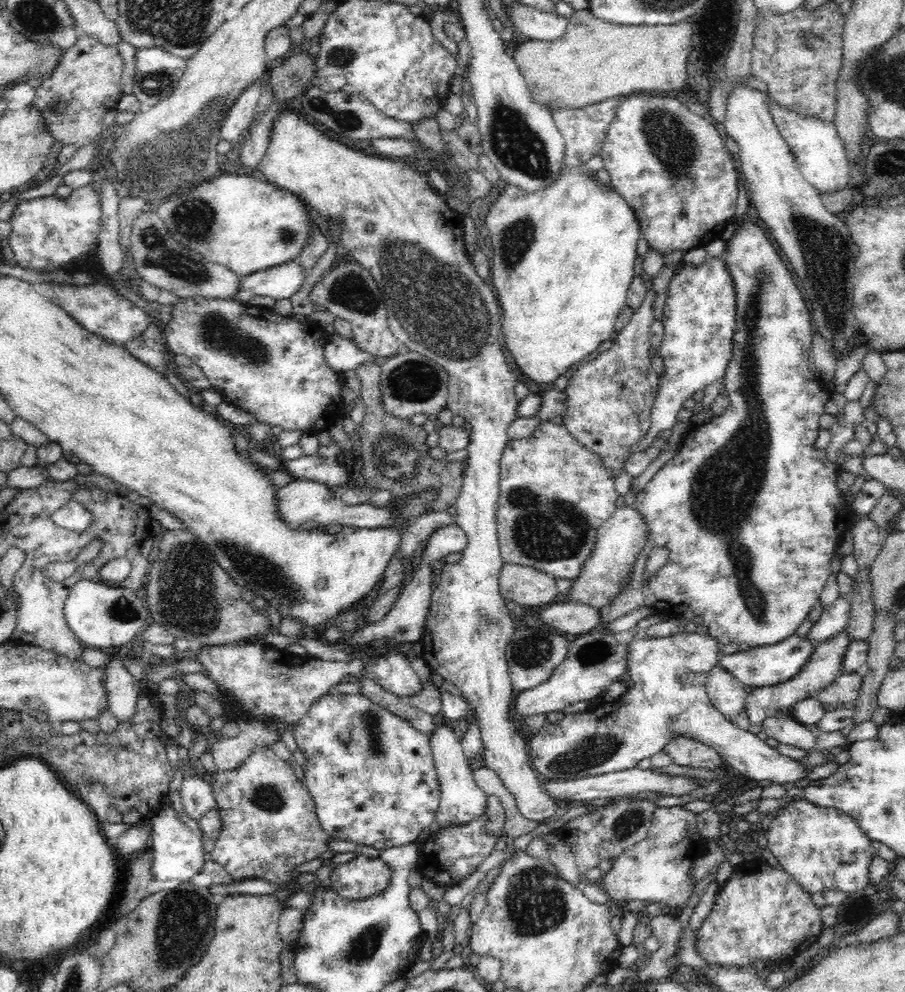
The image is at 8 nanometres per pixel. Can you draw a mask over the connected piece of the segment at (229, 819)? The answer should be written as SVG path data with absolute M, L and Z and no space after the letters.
M254 748L252 754L244 760L244 764L238 766L238 768L233 768L227 771L216 771L213 774L209 775L211 785L212 785L212 794L216 799L216 807L220 813L220 818L222 819L222 830L218 834L214 843L214 848L211 851L212 859L214 862L218 862L220 866L223 866L232 876L234 881L243 881L243 880L262 880L276 883L276 885L285 885L292 880L295 880L297 875L293 874L294 868L308 862L309 860L314 860L314 858L319 858L323 852L328 850L327 841L331 840L331 836L328 836L324 829L319 823L315 808L315 802L312 798L312 795L309 793L309 790L305 786L305 783L300 781L294 774L293 766L289 764L288 761L281 760L274 753L274 749L271 748Z

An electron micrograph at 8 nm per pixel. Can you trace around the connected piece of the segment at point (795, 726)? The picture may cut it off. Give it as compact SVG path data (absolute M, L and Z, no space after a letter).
M790 709L780 712L780 716L766 718L762 726L767 738L774 738L779 743L804 749L808 753L816 750L817 735L806 728L806 725L800 724L793 717Z

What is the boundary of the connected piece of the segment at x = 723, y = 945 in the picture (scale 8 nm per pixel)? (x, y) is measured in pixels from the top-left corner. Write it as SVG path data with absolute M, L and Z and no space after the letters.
M772 865L760 866L754 872L731 874L722 884L710 914L701 922L695 934L695 950L708 964L751 968L756 960L791 960L800 951L816 943L824 928L820 907L812 901L810 893L805 892L786 871L775 869Z

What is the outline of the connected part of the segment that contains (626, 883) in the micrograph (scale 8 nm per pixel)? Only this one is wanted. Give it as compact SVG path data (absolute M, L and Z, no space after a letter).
M681 806L658 807L652 813L644 840L620 853L609 872L602 877L600 885L609 899L659 904L661 914L678 918L698 883L691 880L691 870L693 860L702 854L706 842L698 833L696 817L696 813Z

